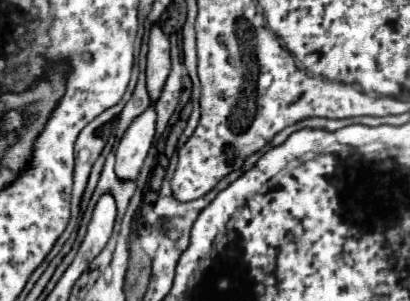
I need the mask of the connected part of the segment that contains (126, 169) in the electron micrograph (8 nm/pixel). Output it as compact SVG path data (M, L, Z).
M150 106L132 122L126 136L120 140L116 150L116 168L114 168L120 180L124 182L136 180L136 176L140 174L154 138L154 122L156 122L156 112Z

